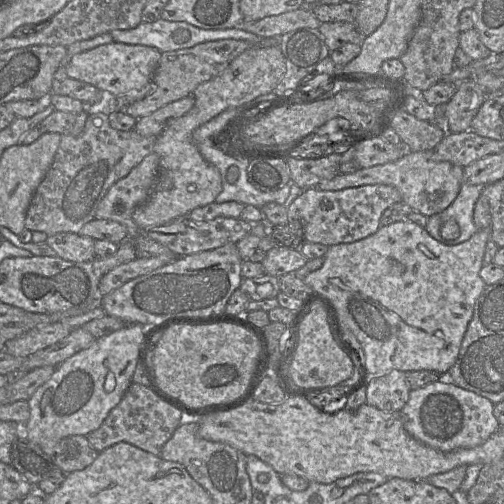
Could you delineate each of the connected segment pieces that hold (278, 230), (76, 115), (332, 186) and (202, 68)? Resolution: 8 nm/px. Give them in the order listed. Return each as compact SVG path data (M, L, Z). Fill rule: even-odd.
M263 214L260 222L265 226L267 237L261 238L258 248L249 256L252 262L262 263L266 253L276 246L300 249L304 243L304 231L300 219L291 219L284 226L274 226Z
M88 108L81 112L54 110L47 118L25 134L18 143L23 145L31 144L41 135L50 132L78 136L84 131L89 114Z
M425 150L420 152L410 152L396 161L368 168L360 168L353 173L340 173L332 179L321 181L317 186L314 187L317 187L320 190L342 190L345 188L373 184L394 186L400 191L402 195L402 201L410 206L412 210L430 217L447 209L456 199L463 183L463 173L464 167L452 164L447 161L435 160L433 150Z
M223 39L199 43L192 48L161 53L159 64L152 79L156 89L144 99L126 106L124 111L133 118L139 119L171 102L192 95L199 84L220 74L233 59L250 47L249 43L242 40Z

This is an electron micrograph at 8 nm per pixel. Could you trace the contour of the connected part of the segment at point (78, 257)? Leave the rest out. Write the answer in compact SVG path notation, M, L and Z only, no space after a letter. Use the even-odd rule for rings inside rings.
M63 232L48 236L46 243L58 257L67 261L85 262L96 258L95 240L79 233Z

